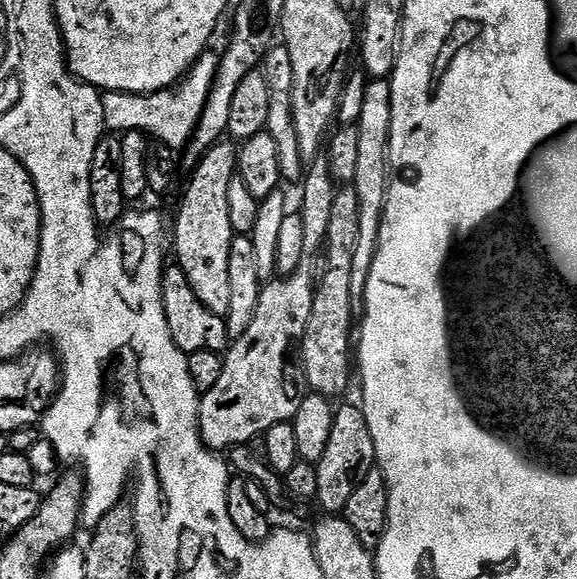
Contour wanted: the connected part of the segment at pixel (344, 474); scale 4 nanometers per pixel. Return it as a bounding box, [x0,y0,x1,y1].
[315,402,375,513]

